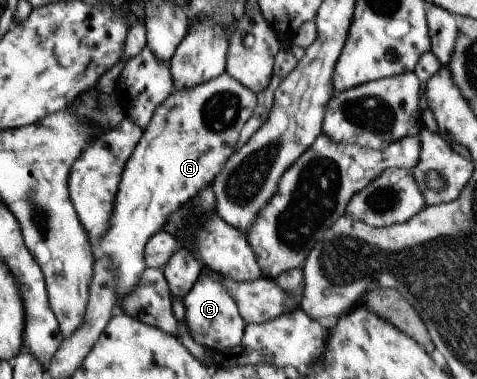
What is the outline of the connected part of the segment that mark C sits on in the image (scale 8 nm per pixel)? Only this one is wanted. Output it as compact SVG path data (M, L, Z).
M202 265L198 280L183 297L182 304L185 310L183 322L190 338L196 344L201 344L206 349L220 351L240 344L245 327L244 320L238 314L236 302L230 298L230 294L224 290L224 286L214 278L214 274L207 267Z

